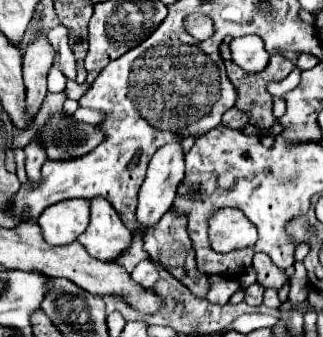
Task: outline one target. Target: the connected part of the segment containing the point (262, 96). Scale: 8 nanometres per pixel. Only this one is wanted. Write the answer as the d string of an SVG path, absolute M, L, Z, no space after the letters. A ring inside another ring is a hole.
M227 60L227 72L229 80L233 82L237 90L237 108L249 114L249 122L253 126L263 126L267 130L273 122L273 96L267 92L267 84L273 80L269 76L269 70L261 72L245 72L239 68L233 60Z

